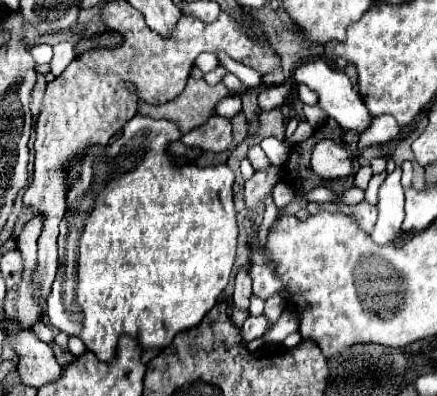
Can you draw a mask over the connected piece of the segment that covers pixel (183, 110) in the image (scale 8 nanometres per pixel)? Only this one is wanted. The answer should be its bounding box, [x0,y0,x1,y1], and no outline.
[138,77,230,133]

